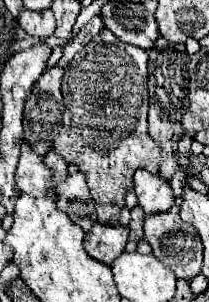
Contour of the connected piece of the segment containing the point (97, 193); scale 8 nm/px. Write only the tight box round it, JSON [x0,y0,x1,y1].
[53,29,161,225]

